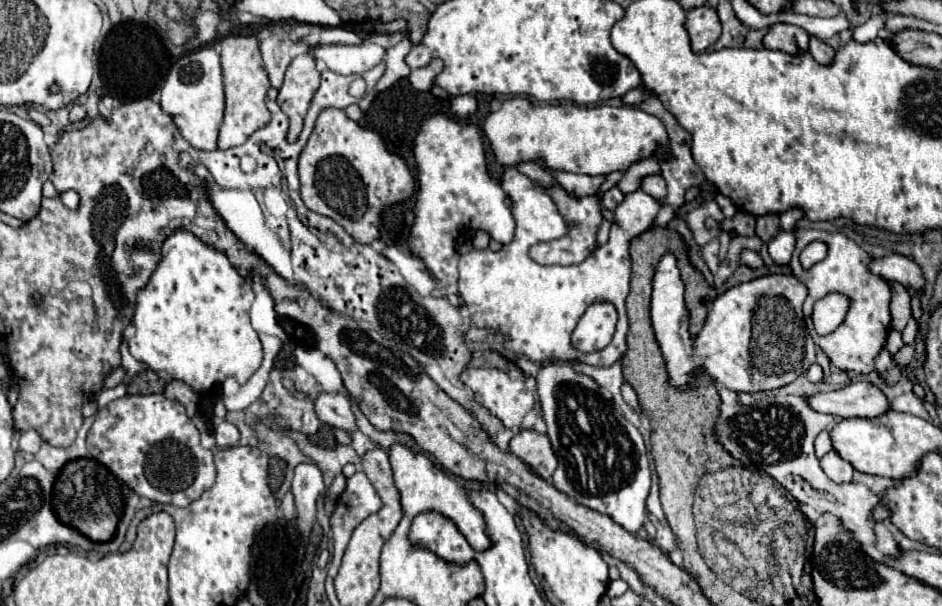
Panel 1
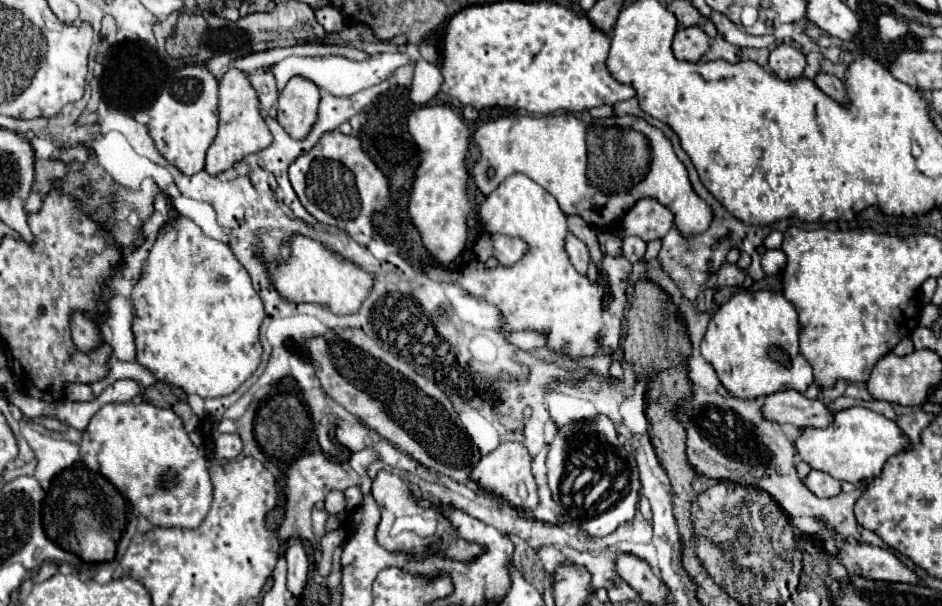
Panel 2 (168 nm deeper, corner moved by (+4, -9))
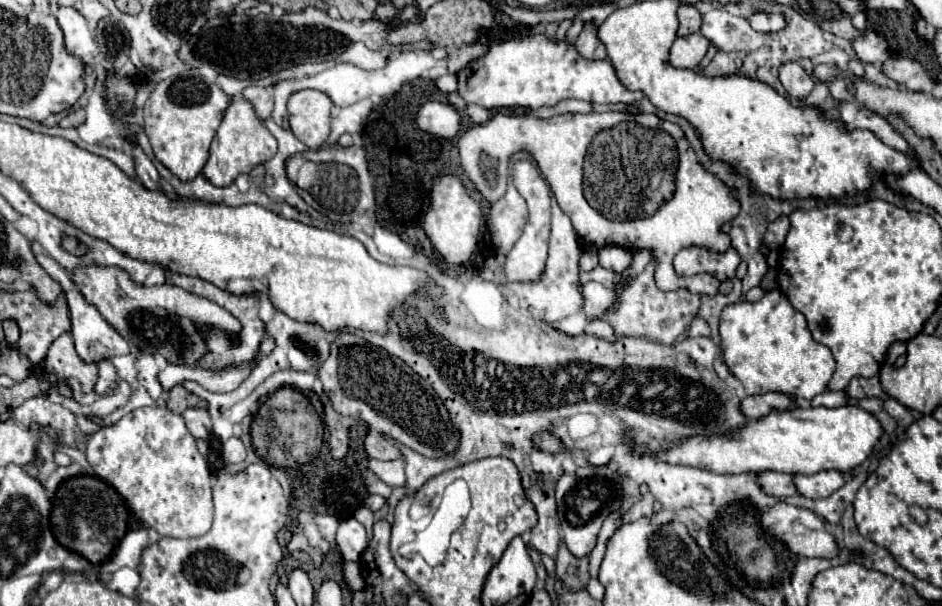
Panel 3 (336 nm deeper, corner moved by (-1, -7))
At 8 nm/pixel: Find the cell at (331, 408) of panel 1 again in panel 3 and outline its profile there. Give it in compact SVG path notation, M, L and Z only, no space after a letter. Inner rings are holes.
M369 432L367 438L365 438L365 450L371 458L377 458L377 460L397 460L401 458L401 450L391 444L385 436L381 436L379 432Z

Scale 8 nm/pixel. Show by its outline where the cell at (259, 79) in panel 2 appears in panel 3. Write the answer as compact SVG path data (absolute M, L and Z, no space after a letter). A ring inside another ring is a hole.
M249 86L241 92L241 96L245 100L249 100L255 108L255 114L259 120L267 120L271 116L273 110L273 98L271 98L271 90L269 88L259 88L259 86Z

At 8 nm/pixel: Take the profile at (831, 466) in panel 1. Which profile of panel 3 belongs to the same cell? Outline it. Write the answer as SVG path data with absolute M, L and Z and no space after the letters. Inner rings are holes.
M819 470L819 474L811 474L811 476L797 474L793 478L793 484L801 496L817 500L817 498L831 496L837 488L841 488L843 478L837 470Z

